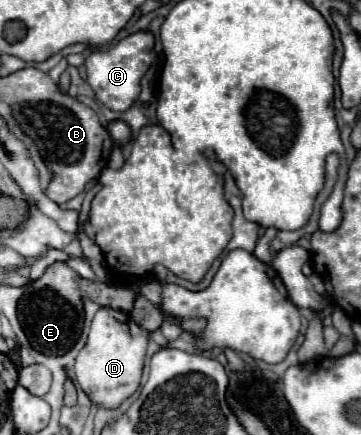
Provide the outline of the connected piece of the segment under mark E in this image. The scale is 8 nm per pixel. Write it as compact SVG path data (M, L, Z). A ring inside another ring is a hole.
M53 263L19 299L19 321L31 347L45 355L67 353L81 335L83 327L83 289L81 277L67 263Z

